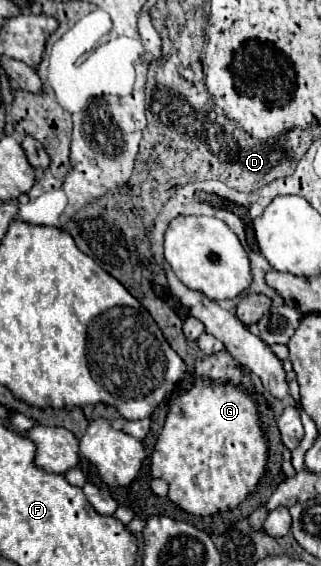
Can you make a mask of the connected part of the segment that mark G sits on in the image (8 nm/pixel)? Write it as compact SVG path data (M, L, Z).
M227 350L199 358L193 374L195 382L191 388L179 390L169 402L165 424L151 456L151 478L165 480L169 484L167 498L187 514L215 516L237 508L249 494L255 492L257 484L265 476L269 446L261 430L257 404L251 398L255 394L255 386L251 378L243 374L241 364Z

